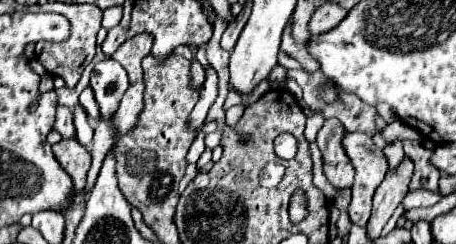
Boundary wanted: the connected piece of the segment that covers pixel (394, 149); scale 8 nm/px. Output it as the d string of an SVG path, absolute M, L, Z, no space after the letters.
M397 140L392 144L387 144L383 151L388 159L388 172L391 172L391 170L395 170L395 168L397 168L399 162L401 162L405 155L402 142Z

